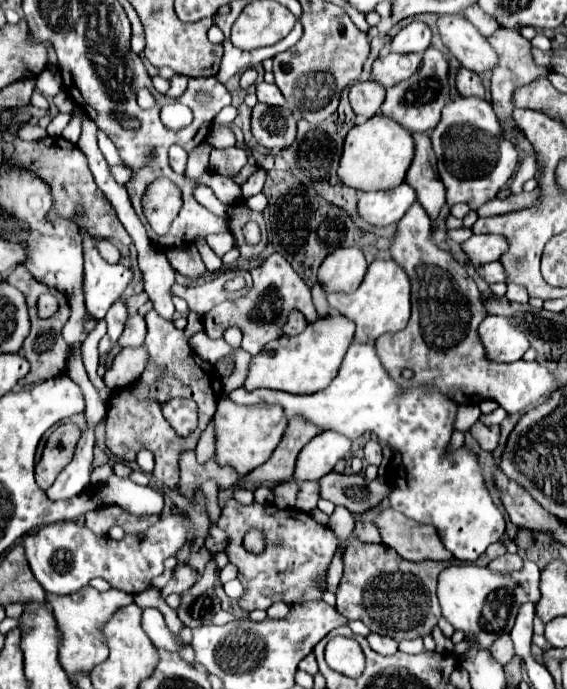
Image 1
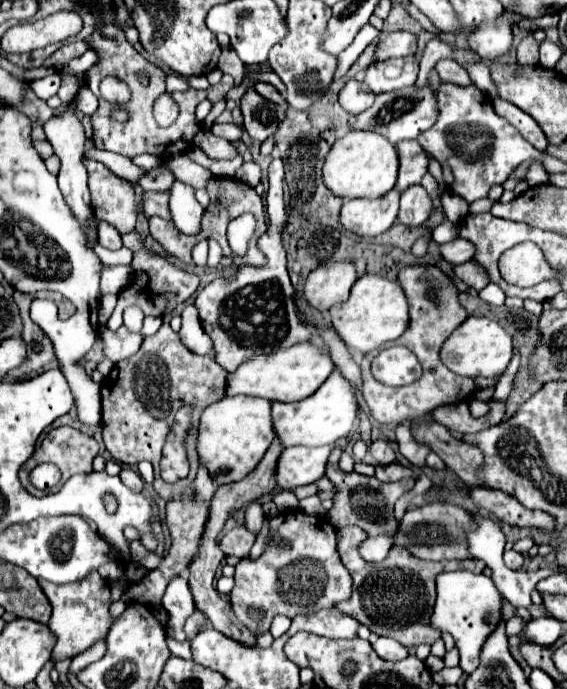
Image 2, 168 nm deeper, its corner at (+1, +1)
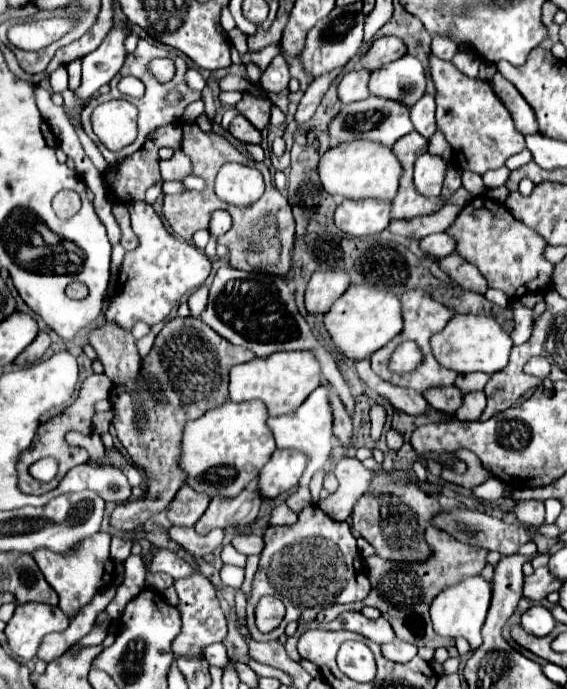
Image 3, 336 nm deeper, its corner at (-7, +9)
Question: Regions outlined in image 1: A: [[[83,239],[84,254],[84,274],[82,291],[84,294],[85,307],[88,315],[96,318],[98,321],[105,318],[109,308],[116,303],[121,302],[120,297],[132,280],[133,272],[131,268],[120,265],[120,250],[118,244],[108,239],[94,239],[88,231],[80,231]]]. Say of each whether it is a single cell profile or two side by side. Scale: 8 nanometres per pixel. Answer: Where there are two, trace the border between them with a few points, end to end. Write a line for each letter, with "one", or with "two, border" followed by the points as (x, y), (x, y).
A: two, border (97, 239), (95, 241), (95, 249), (100, 257), (111, 264), (117, 263)

